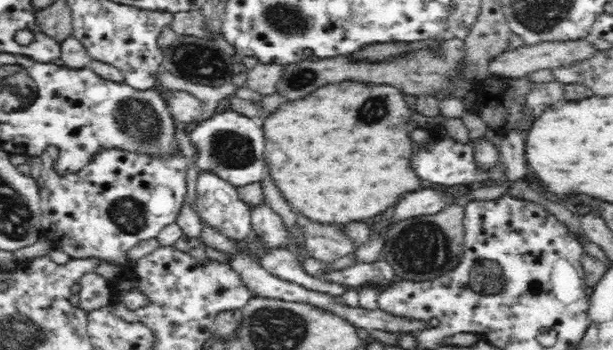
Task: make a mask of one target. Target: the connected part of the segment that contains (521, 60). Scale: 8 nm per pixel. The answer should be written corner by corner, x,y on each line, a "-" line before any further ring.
590,39
580,42
562,42
561,44
546,42
546,44
538,46
511,48
496,53
486,61
485,67
490,78
520,79
530,75
532,72
536,72
536,70
542,70
542,68
555,67
588,58
594,52
596,52
596,49
590,45

